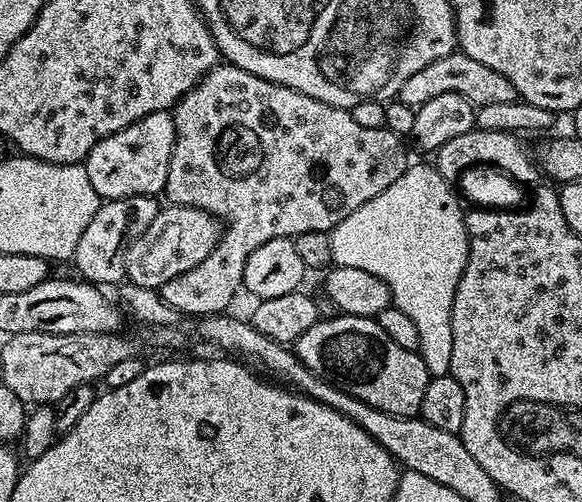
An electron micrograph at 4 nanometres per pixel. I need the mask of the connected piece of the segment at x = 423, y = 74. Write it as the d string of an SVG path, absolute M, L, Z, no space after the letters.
M453 51L442 59L434 59L434 63L426 63L422 71L410 75L410 79L402 83L398 97L408 105L419 107L443 93L462 95L476 107L486 103L510 103L517 100L516 91L506 75L498 75L494 67L486 67L486 63L478 63L478 59L470 59L470 55L459 51Z

